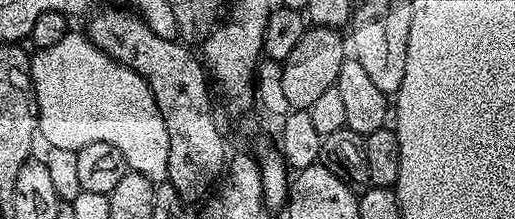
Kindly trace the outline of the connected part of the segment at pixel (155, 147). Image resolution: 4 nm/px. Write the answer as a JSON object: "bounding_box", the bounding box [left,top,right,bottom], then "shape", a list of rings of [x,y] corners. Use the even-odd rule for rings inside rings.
{"bounding_box":[31,30,168,185],"shape":[[[76,30],[69,31],[60,42],[56,42],[54,46],[49,48],[41,48],[31,57],[32,61],[32,90],[36,97],[36,115],[38,117],[38,132],[47,143],[47,147],[65,148],[67,151],[75,152],[77,148],[82,146],[90,146],[90,142],[110,142],[110,146],[118,146],[118,150],[122,150],[122,154],[126,158],[129,169],[144,175],[152,180],[154,185],[165,183],[168,178],[168,133],[166,132],[166,122],[162,122],[162,114],[156,105],[154,94],[149,90],[148,84],[144,81],[133,68],[127,68],[124,64],[120,64],[116,60],[111,60],[106,53],[98,50],[88,39],[87,35],[76,33]]]}

